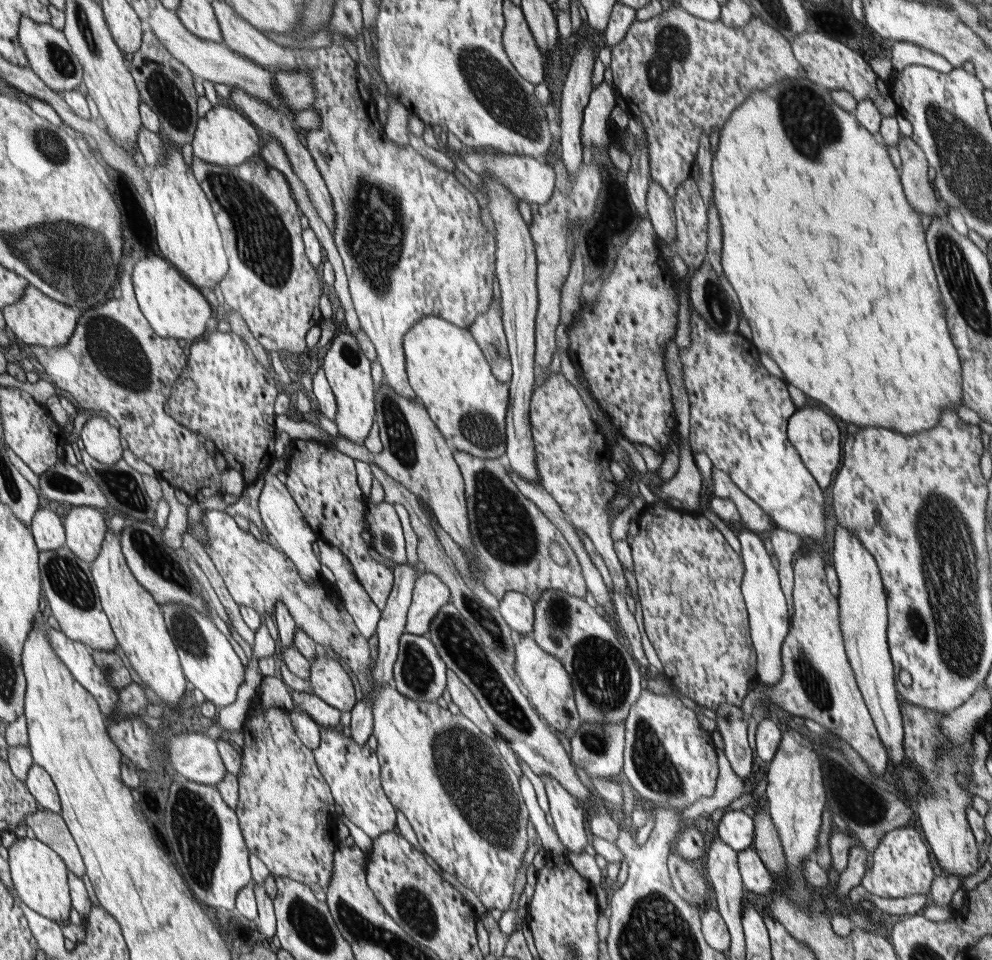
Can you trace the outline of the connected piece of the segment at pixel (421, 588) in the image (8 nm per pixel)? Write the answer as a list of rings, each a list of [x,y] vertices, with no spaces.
[[[421,572],[413,590],[411,590],[411,604],[407,608],[405,616],[405,634],[415,634],[415,636],[427,636],[429,624],[433,622],[433,616],[441,610],[443,604],[447,604],[449,588],[441,578],[435,574]]]

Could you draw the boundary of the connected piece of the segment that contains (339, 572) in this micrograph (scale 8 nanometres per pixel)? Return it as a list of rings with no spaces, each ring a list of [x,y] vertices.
[[[321,540],[317,542],[317,548],[319,548],[317,558],[335,576],[333,586],[337,588],[347,612],[353,616],[353,622],[359,628],[359,632],[369,640],[377,632],[377,622],[381,618],[381,610],[371,602],[369,594],[363,590],[363,586],[355,578],[351,562],[347,560],[345,554],[341,554],[341,550],[337,550]]]

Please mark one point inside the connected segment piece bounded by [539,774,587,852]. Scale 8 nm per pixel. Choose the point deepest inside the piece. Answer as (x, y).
(567, 815)

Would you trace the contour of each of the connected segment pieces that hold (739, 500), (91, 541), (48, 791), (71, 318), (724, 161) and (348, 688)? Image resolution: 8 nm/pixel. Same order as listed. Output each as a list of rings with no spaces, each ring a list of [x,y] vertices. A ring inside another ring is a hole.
[[[711,470],[711,488],[713,488],[713,496],[715,498],[723,498],[723,500],[731,500],[739,512],[741,522],[745,524],[745,530],[749,532],[769,532],[775,530],[775,522],[773,518],[769,518],[749,496],[745,496],[731,480],[727,474],[723,474],[721,470]]]
[[[71,506],[63,518],[65,548],[85,562],[93,562],[107,534],[107,518],[93,506]]]
[[[31,764],[27,774],[25,774],[23,784],[29,792],[33,792],[33,798],[37,798],[37,804],[41,804],[43,810],[59,814],[61,800],[59,800],[57,788],[55,788],[49,772],[45,772],[45,768],[41,768],[37,764]]]
[[[25,286],[25,294],[21,294],[21,298],[17,298],[17,302],[1,308],[1,314],[3,314],[5,328],[11,330],[11,334],[15,336],[15,340],[21,346],[37,344],[37,346],[55,348],[55,346],[67,344],[67,340],[73,338],[73,328],[79,322],[77,314],[69,306],[51,300],[49,296],[43,296],[33,286]]]
[[[797,76],[797,78],[783,78],[779,82],[773,82],[771,86],[763,88],[763,90],[753,90],[745,102],[741,102],[727,118],[727,122],[719,128],[719,142],[717,142],[717,150],[711,154],[711,206],[715,206],[717,210],[717,216],[719,216],[719,222],[721,222],[721,256],[719,256],[719,264],[721,264],[721,272],[723,276],[727,278],[727,282],[731,284],[733,292],[737,294],[739,298],[739,306],[741,306],[741,312],[743,312],[743,320],[747,322],[749,330],[751,330],[751,344],[755,346],[757,352],[763,352],[767,354],[771,360],[775,360],[775,364],[781,368],[783,376],[785,376],[785,382],[789,386],[797,386],[797,390],[801,390],[801,394],[825,404],[829,408],[831,414],[835,414],[839,420],[843,420],[845,424],[851,422],[855,426],[881,426],[881,428],[889,428],[889,430],[897,430],[901,434],[913,434],[913,432],[921,432],[921,430],[927,430],[931,426],[937,424],[937,418],[939,418],[939,410],[943,406],[951,406],[951,410],[955,410],[953,406],[961,404],[961,396],[959,396],[959,388],[961,388],[961,364],[959,364],[959,356],[957,356],[957,350],[955,350],[955,344],[953,340],[949,338],[949,332],[945,328],[945,320],[943,320],[943,306],[941,306],[941,298],[939,298],[939,292],[937,292],[937,282],[935,282],[935,274],[933,274],[933,268],[931,268],[931,262],[929,262],[929,256],[927,256],[927,248],[925,248],[925,230],[921,228],[919,220],[921,216],[911,210],[907,204],[905,204],[905,198],[903,198],[903,186],[901,186],[901,178],[899,178],[899,172],[891,166],[891,160],[887,156],[887,148],[885,144],[873,136],[869,130],[865,130],[861,126],[861,122],[851,114],[851,112],[845,112],[841,110],[829,96],[829,88],[823,88],[811,80],[807,80],[805,76]]]
[[[319,652],[311,662],[307,682],[311,684],[311,692],[325,700],[329,706],[337,708],[341,714],[351,712],[351,706],[355,704],[353,686],[347,670],[335,658]]]

